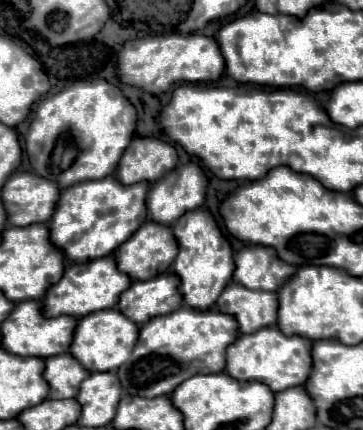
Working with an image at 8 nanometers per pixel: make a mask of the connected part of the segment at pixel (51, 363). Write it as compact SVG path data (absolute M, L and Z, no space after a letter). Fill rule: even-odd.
M69 352L45 360L45 380L49 382L49 398L75 398L81 382L91 374Z

